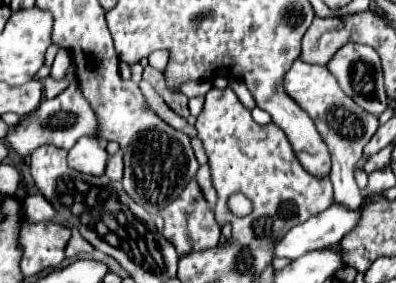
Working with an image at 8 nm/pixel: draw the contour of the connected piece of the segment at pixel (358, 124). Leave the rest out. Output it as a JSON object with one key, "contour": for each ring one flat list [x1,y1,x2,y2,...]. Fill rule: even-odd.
{"contour":[[299,59,293,61,291,69,283,77,283,89,301,109,307,111,307,115,313,119,317,131,321,133,321,137,329,147,333,161,331,183,335,189,335,203,343,201,345,205,359,205,361,191,353,179,353,169,363,155,363,145,367,145,367,141,375,135,379,127,379,117,367,113,351,97,347,97,339,87,337,79,321,65,303,63]]}

